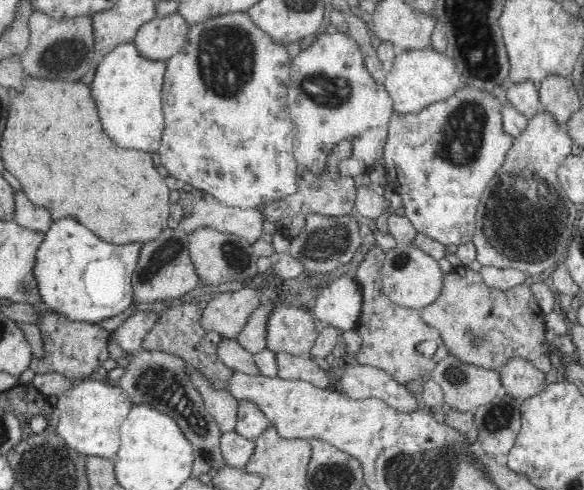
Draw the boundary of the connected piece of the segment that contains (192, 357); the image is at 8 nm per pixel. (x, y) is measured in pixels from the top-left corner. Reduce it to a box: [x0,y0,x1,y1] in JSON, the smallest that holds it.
[141,301,234,390]

